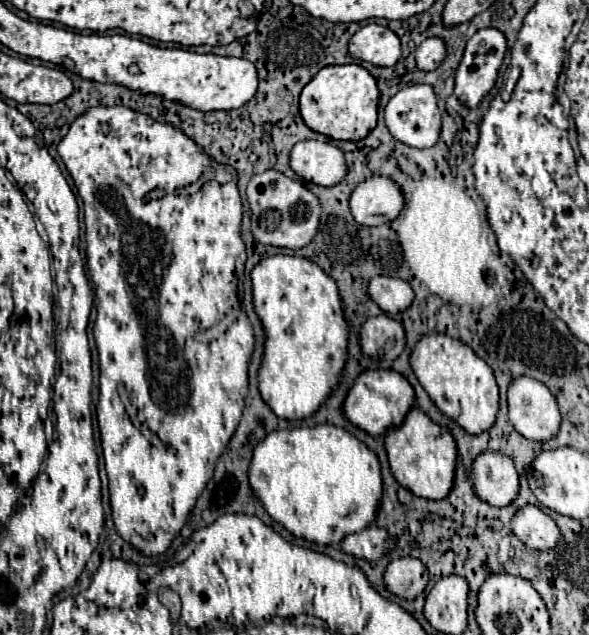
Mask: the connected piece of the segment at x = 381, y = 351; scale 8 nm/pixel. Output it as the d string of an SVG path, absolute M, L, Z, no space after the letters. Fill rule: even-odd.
M386 314L366 318L360 330L360 348L368 358L394 360L404 348L404 328Z

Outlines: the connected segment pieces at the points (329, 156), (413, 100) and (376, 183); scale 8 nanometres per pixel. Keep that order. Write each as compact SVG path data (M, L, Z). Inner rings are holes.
M298 142L290 152L290 168L310 184L336 186L344 178L344 154L328 142Z
M412 84L412 86L402 88L398 94L394 94L390 98L390 102L386 104L384 118L386 118L386 126L388 126L390 134L398 142L408 144L412 148L430 148L440 138L442 116L436 106L436 96L428 84Z
M380 176L364 180L350 196L350 212L362 226L386 224L400 214L402 206L402 190L390 178Z

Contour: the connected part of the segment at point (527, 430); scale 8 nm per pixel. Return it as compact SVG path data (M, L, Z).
M520 376L512 380L508 388L508 418L518 434L538 442L550 440L560 428L560 410L556 406L554 396L542 382L536 382L534 378L528 378L528 376Z

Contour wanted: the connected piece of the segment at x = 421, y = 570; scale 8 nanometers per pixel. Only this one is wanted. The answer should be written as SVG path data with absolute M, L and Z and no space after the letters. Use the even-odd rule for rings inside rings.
M398 558L386 566L384 572L384 586L390 594L414 600L424 592L428 584L428 572L424 564L416 558Z

